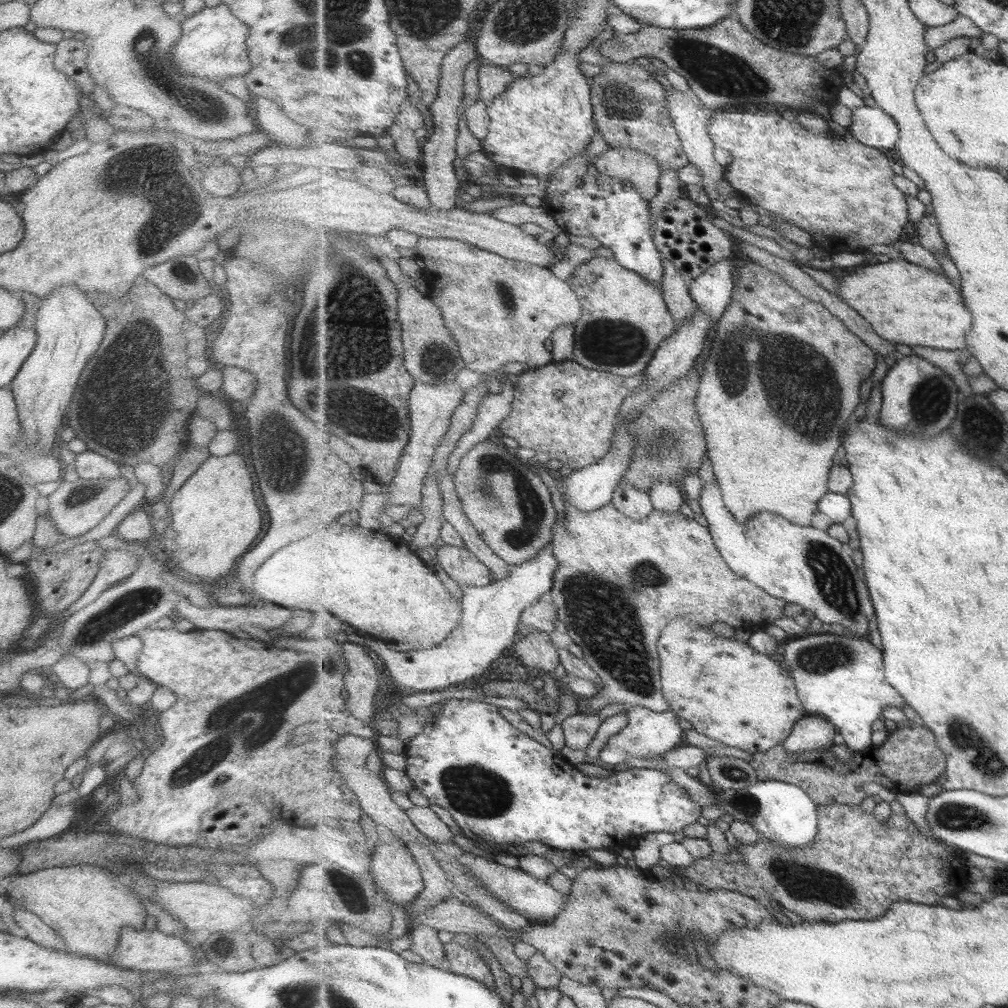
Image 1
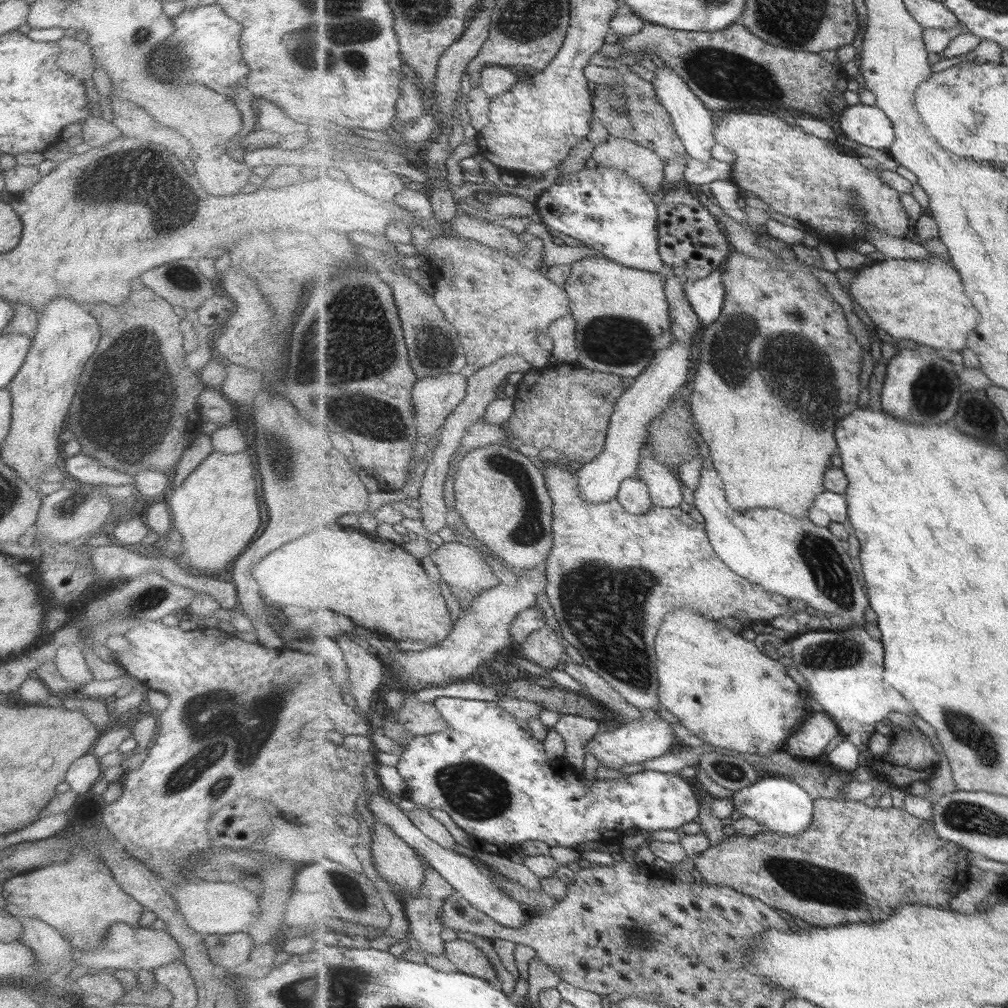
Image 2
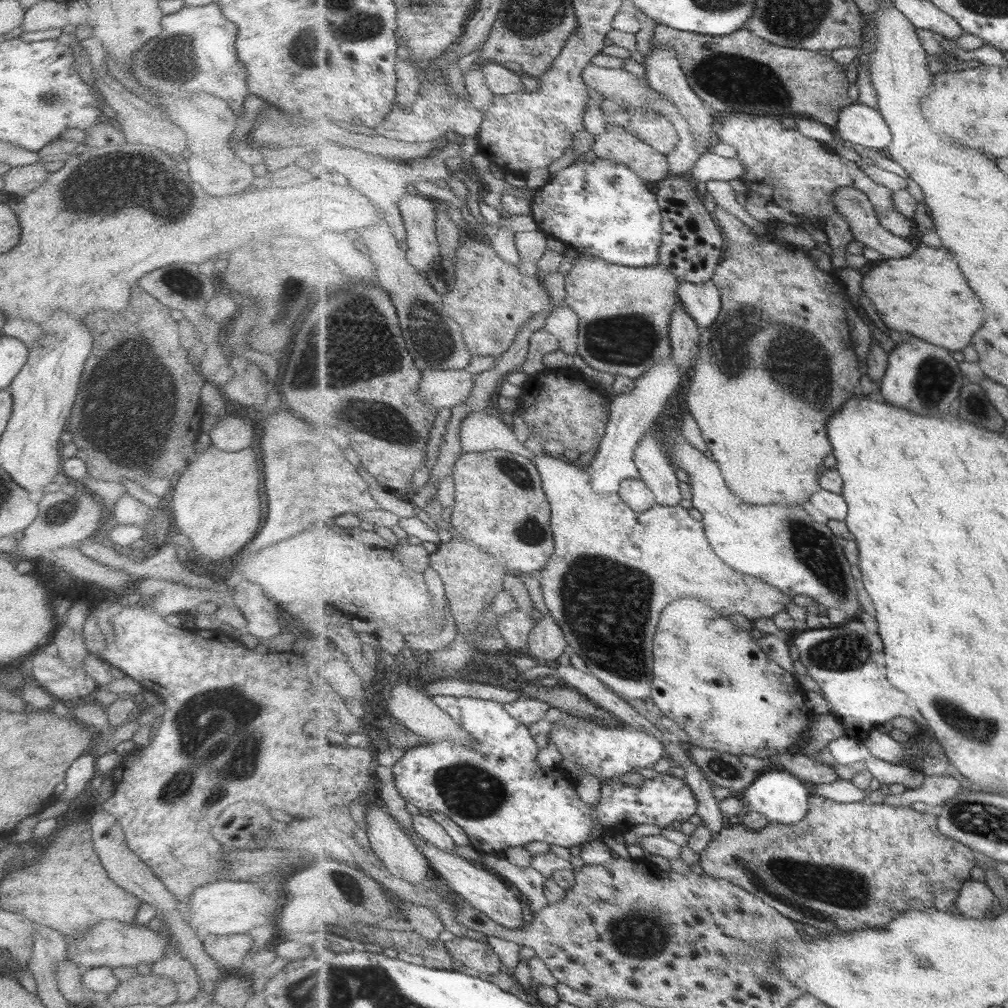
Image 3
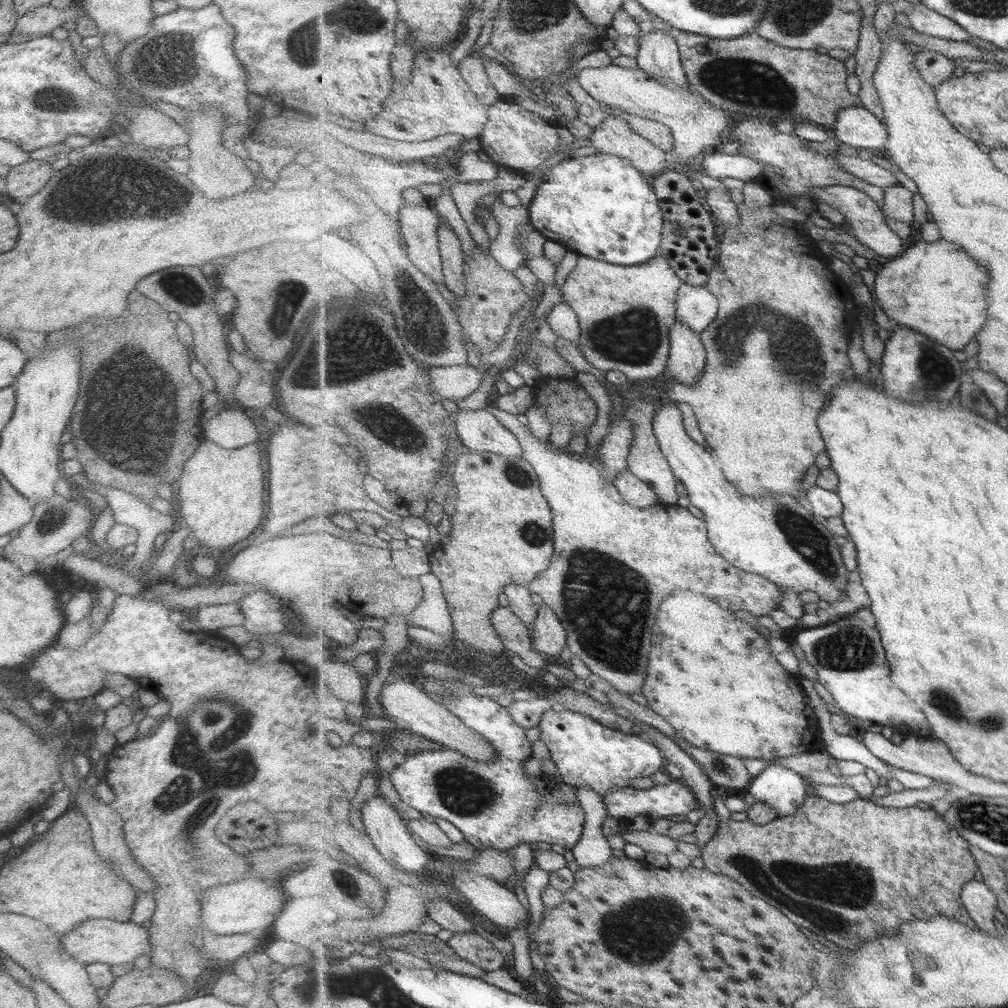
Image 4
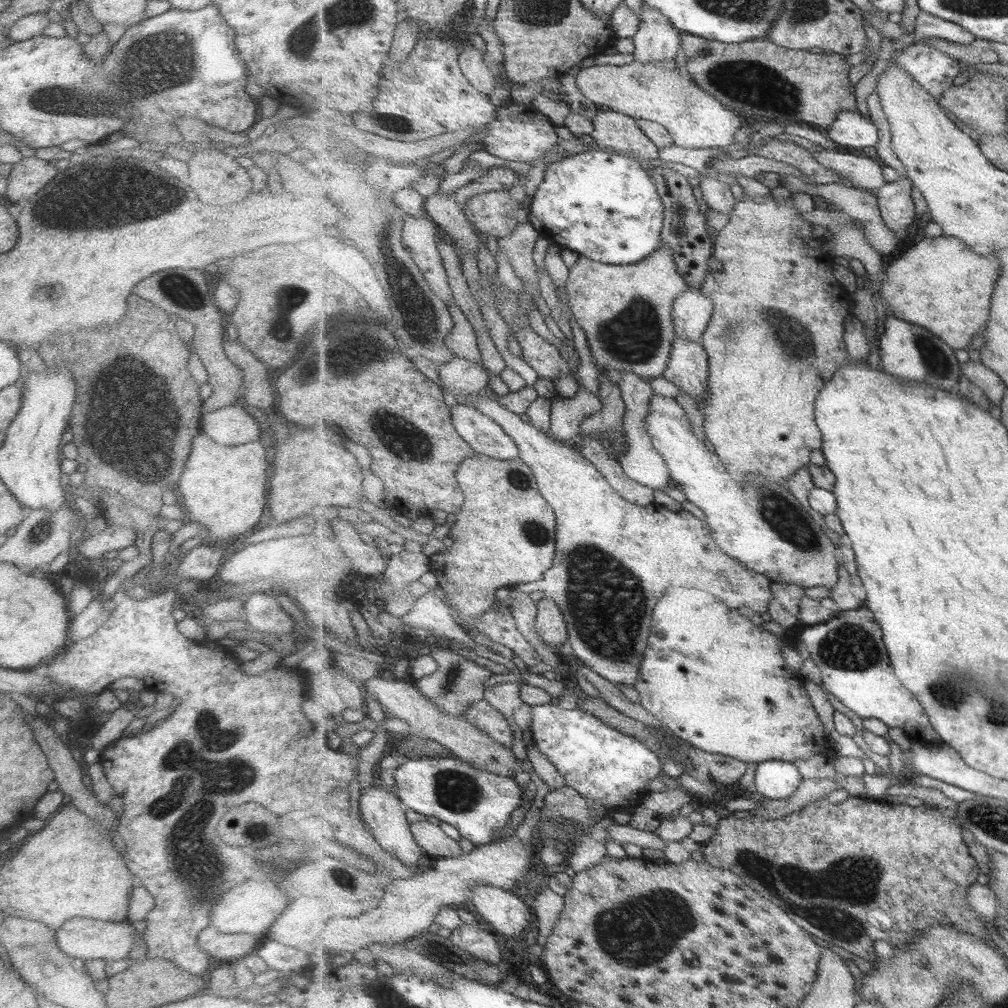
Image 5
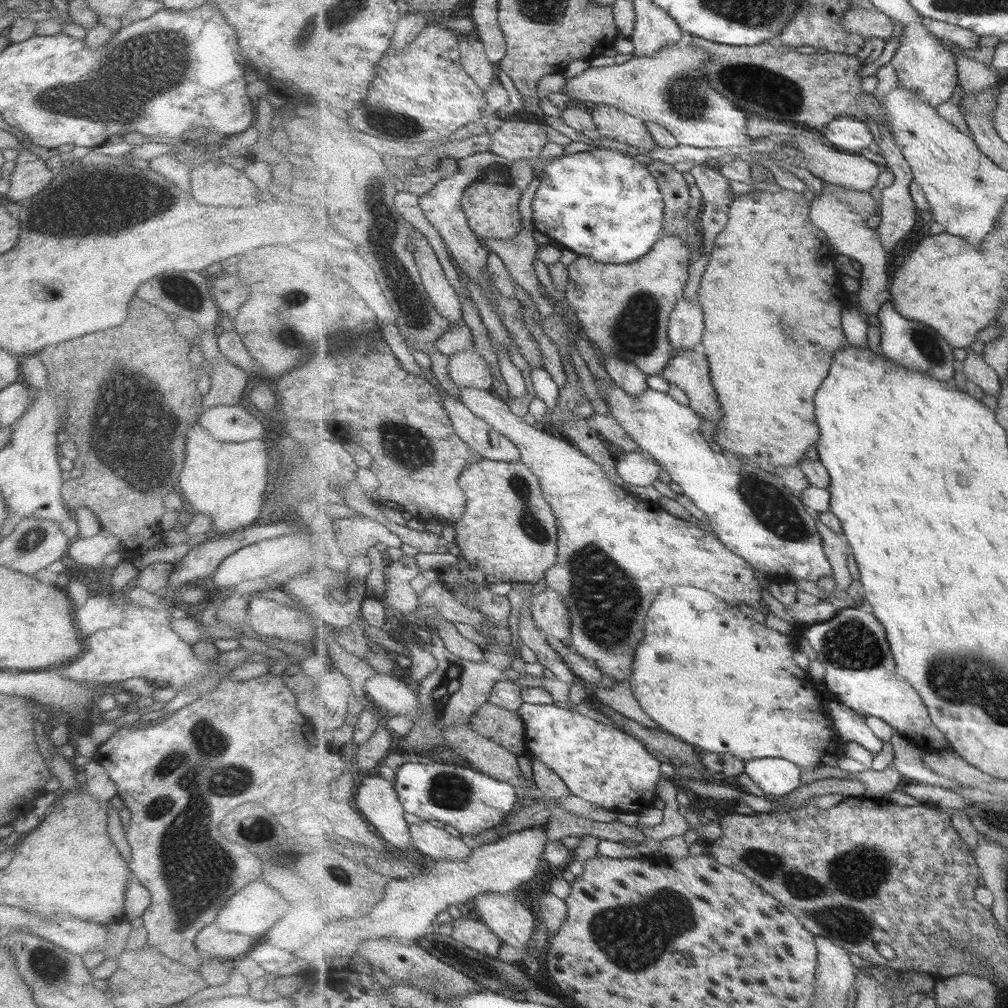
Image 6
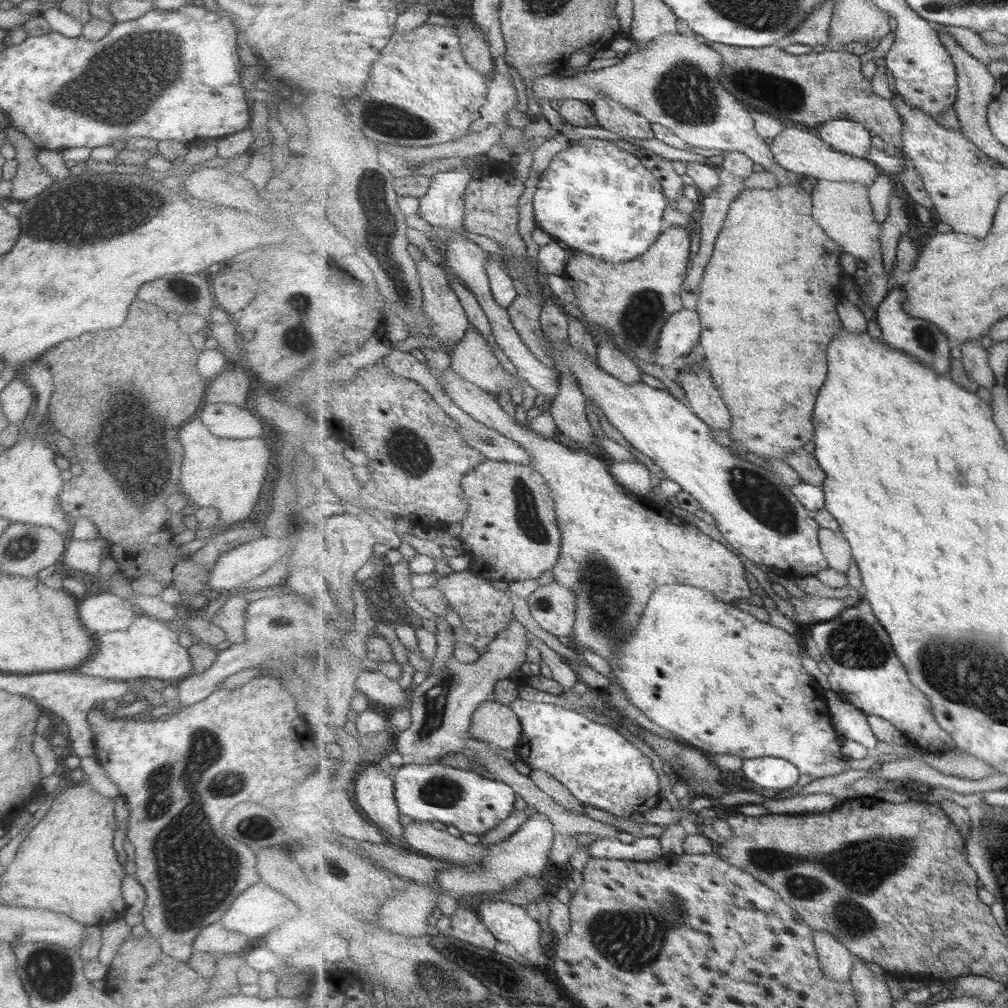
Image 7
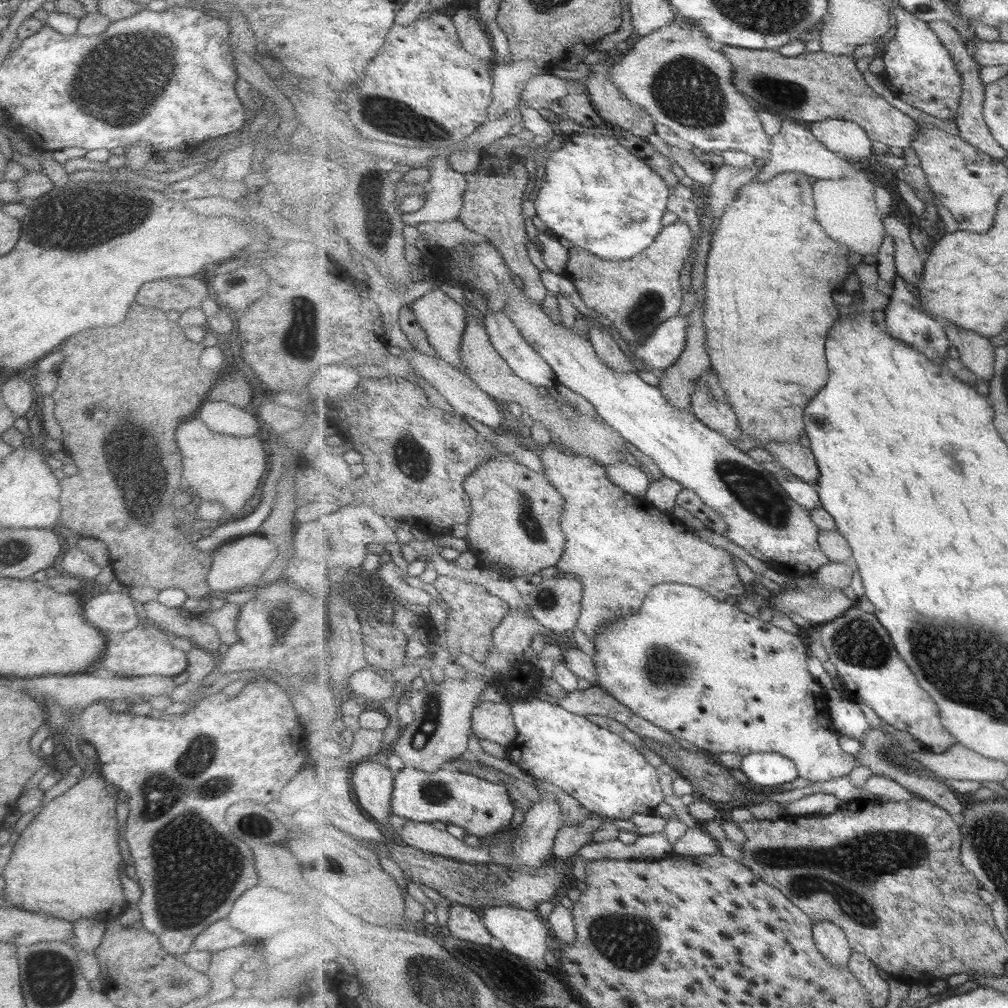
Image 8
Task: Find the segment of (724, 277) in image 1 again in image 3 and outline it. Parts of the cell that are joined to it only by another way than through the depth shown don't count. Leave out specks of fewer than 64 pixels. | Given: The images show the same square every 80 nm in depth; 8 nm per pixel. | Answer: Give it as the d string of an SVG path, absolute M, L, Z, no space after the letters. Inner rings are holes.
M712 280L703 284L682 282L678 288L678 300L701 330L709 328L722 311L720 289Z

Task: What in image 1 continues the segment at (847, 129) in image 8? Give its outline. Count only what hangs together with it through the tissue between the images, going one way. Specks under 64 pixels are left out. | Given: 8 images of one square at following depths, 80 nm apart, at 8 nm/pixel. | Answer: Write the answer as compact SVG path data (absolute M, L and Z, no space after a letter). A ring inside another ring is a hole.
M862 106L852 109L852 123L848 130L863 144L873 148L895 148L900 139L900 125L897 121L881 107Z

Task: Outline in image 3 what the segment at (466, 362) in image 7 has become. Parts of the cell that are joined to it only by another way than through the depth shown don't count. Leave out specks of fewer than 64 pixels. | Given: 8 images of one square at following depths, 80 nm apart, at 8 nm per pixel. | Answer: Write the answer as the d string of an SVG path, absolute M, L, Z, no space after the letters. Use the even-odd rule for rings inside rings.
M464 369L426 370L420 384L420 397L435 414L439 408L453 408L472 395L476 375Z

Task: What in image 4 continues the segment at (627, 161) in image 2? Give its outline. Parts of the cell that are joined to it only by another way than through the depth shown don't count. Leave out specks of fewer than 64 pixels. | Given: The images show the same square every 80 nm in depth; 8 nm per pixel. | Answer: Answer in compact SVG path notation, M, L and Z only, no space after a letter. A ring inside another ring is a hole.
M608 114L608 117L594 129L590 140L597 152L614 154L630 160L645 176L651 179L669 168L669 165L667 165L669 158L666 156L665 150L660 149L650 140L641 136L629 124L629 119L625 120L621 117L613 117L613 115Z

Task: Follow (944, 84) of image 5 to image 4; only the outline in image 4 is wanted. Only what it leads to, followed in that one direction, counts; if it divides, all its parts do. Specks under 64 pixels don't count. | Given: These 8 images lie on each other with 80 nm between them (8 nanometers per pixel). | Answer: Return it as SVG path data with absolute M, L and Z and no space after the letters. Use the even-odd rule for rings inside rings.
M917 48L914 56L914 63L921 77L933 87L939 86L943 81L951 79L955 74L955 64L953 59L937 51Z

